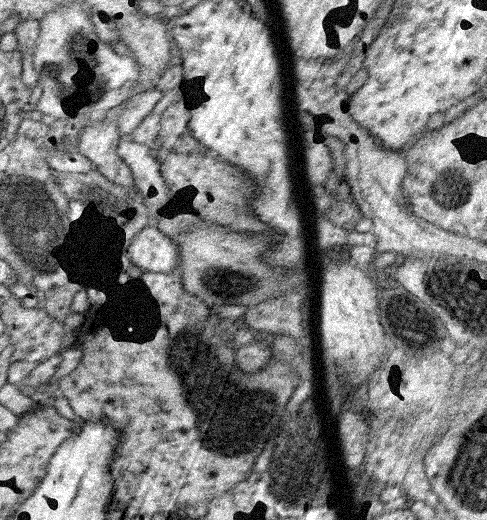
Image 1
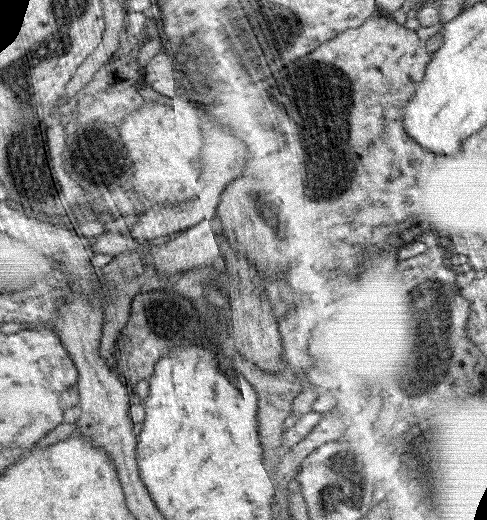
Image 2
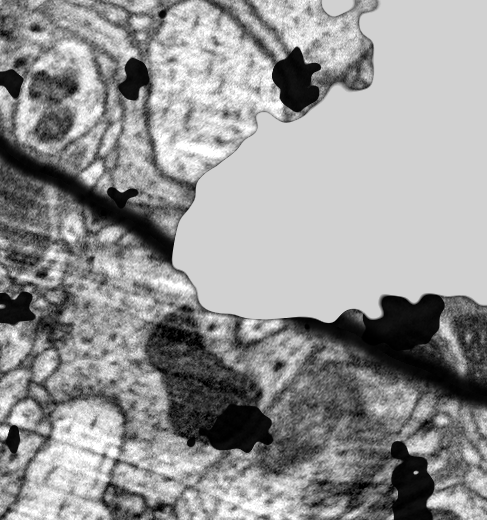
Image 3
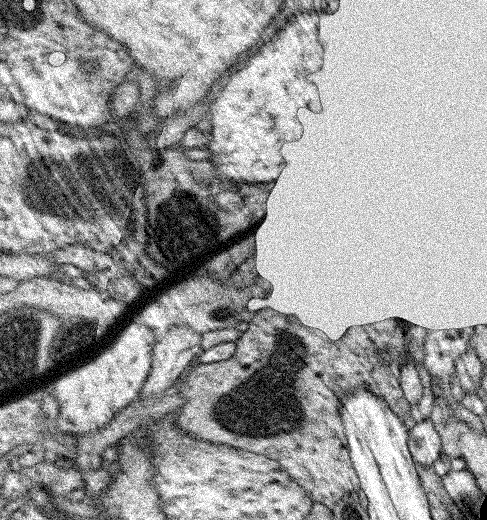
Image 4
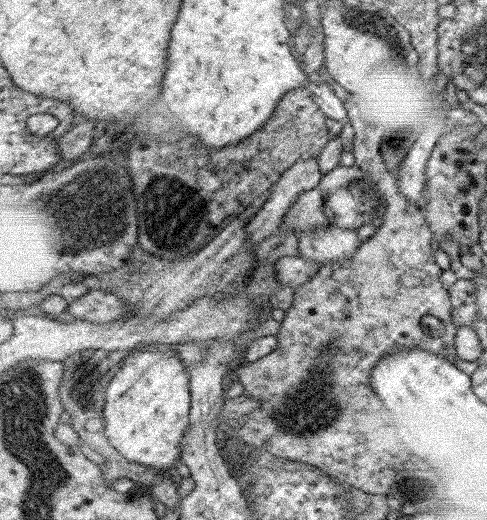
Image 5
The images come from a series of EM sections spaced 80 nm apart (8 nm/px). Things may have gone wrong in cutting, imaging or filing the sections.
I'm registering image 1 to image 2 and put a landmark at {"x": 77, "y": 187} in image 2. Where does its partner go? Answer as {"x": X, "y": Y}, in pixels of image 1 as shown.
{"x": 419, "y": 299}

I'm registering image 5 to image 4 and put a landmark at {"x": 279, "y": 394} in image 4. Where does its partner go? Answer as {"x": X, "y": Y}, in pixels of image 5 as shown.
{"x": 323, "y": 389}

